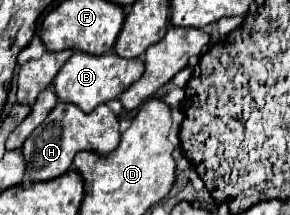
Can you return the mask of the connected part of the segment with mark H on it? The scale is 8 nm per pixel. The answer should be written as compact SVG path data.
M58 102L56 108L48 114L48 118L26 138L22 146L22 154L26 160L26 178L34 182L46 182L52 180L72 168L72 160L78 152L98 152L98 154L110 154L116 150L120 142L118 132L118 116L106 106L98 106L94 112L86 114L74 104Z

